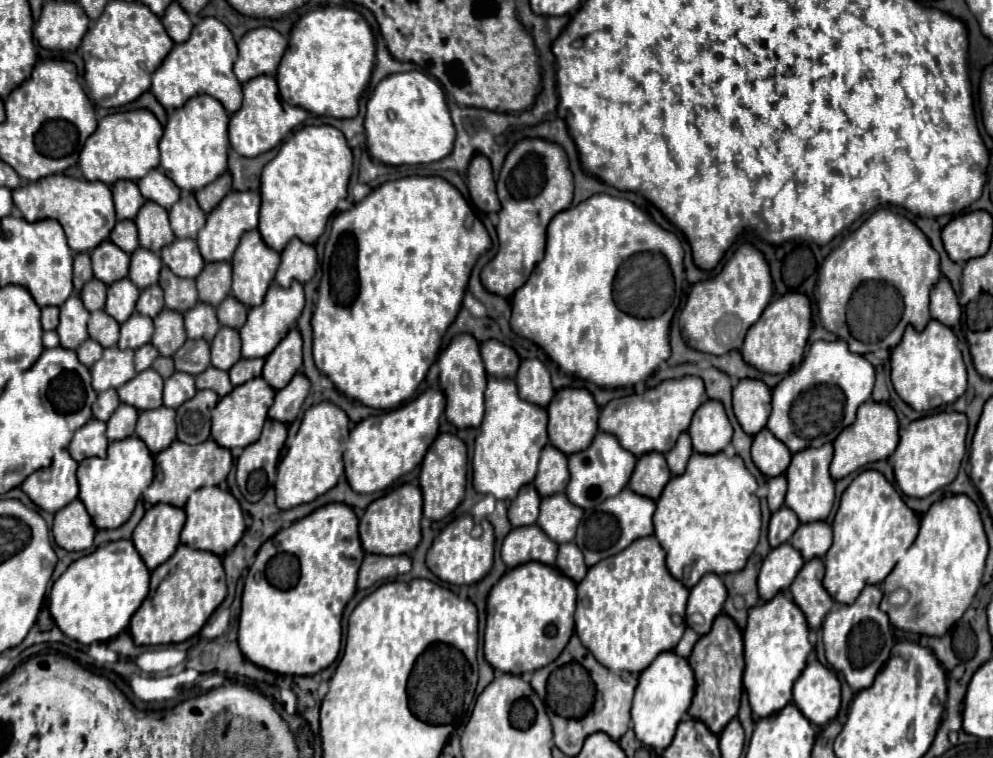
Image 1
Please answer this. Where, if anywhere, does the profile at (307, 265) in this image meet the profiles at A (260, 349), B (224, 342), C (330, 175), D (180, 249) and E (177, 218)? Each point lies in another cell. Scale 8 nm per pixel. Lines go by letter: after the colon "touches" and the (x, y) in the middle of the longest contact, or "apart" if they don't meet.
A: touches (288, 286)
B: apart
C: touches (299, 239)
D: apart
E: apart

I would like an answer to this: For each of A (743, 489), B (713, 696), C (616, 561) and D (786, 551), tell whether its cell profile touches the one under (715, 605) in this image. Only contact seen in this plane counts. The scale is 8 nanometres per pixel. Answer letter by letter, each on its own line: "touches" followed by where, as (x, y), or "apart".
A: touches (703, 576)
B: touches (711, 626)
C: touches (685, 608)
D: apart

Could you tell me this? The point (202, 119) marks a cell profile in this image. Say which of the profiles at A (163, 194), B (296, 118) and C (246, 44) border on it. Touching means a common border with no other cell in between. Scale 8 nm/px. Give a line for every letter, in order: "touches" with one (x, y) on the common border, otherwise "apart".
A: touches (170, 178)
B: touches (227, 131)
C: apart

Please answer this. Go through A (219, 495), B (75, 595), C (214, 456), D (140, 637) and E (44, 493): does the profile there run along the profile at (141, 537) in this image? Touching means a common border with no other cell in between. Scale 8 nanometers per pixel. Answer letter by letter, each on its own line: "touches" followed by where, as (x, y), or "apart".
A: touches (183, 525)
B: touches (139, 555)
C: touches (166, 503)
D: touches (167, 558)
E: apart

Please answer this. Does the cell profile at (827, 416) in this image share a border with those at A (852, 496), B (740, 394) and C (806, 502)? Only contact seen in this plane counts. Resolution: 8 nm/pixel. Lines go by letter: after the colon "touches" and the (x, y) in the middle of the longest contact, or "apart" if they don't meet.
A: apart
B: touches (771, 407)
C: touches (813, 447)

